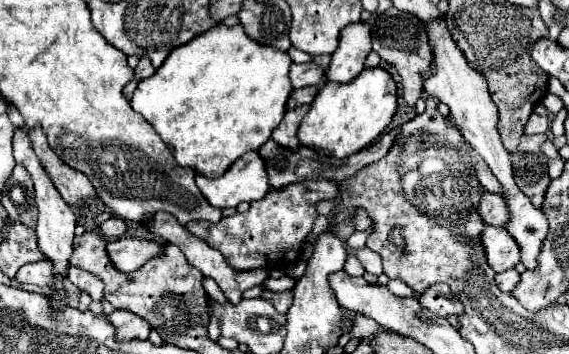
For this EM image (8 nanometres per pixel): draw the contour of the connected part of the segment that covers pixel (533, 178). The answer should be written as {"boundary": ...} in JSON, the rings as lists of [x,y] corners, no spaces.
{"boundary":[[[523,135],[517,151],[511,153],[515,183],[529,199],[533,199],[533,207],[537,209],[541,209],[547,185],[551,181],[547,175],[549,159],[541,151],[541,143],[545,139],[547,135],[533,135],[533,137]]]}

